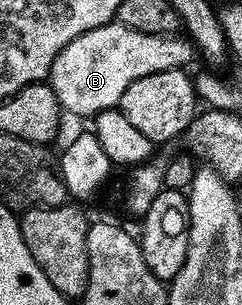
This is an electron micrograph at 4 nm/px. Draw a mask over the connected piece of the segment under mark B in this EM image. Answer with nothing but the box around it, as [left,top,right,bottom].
[48,21,196,119]

